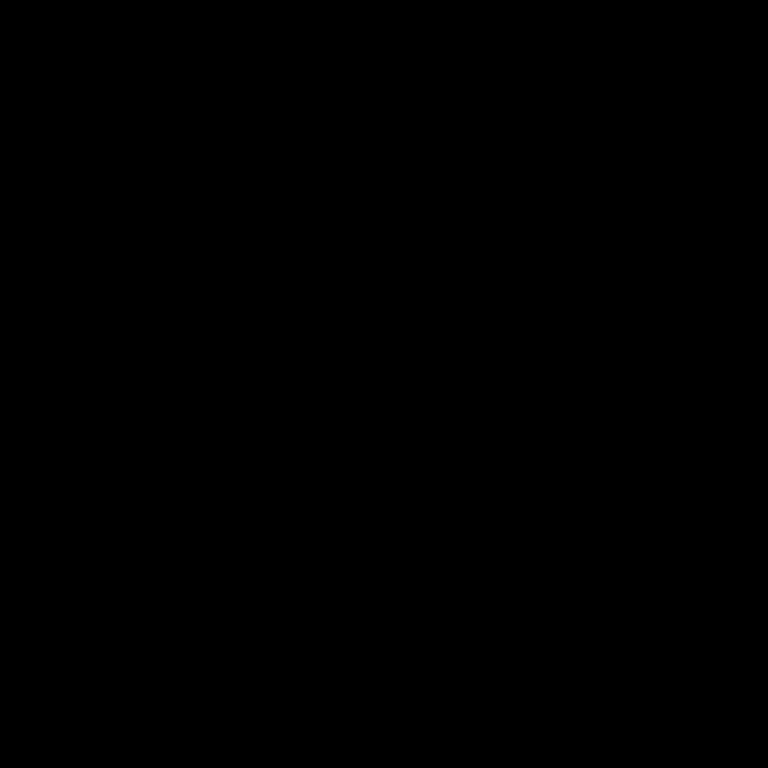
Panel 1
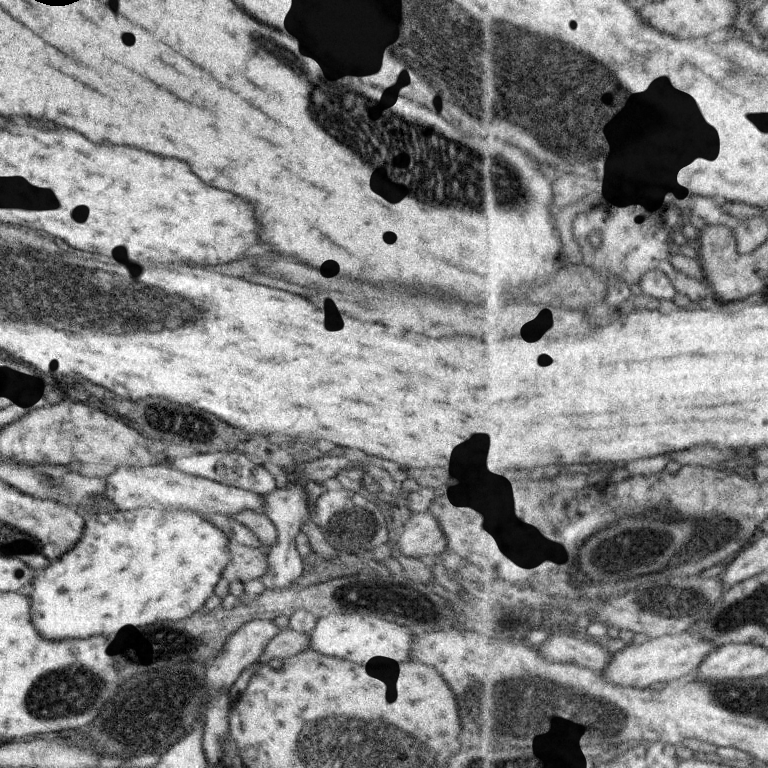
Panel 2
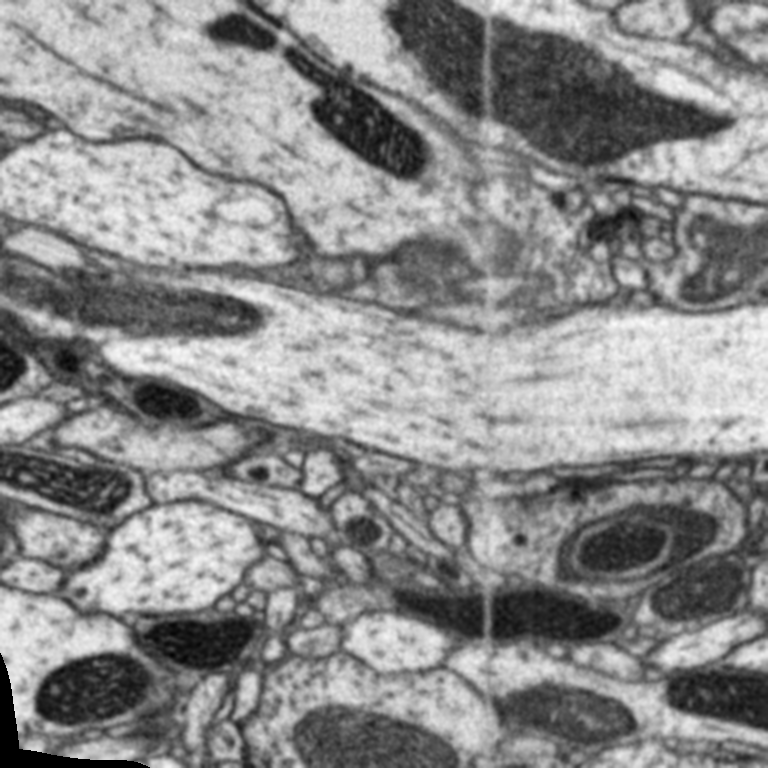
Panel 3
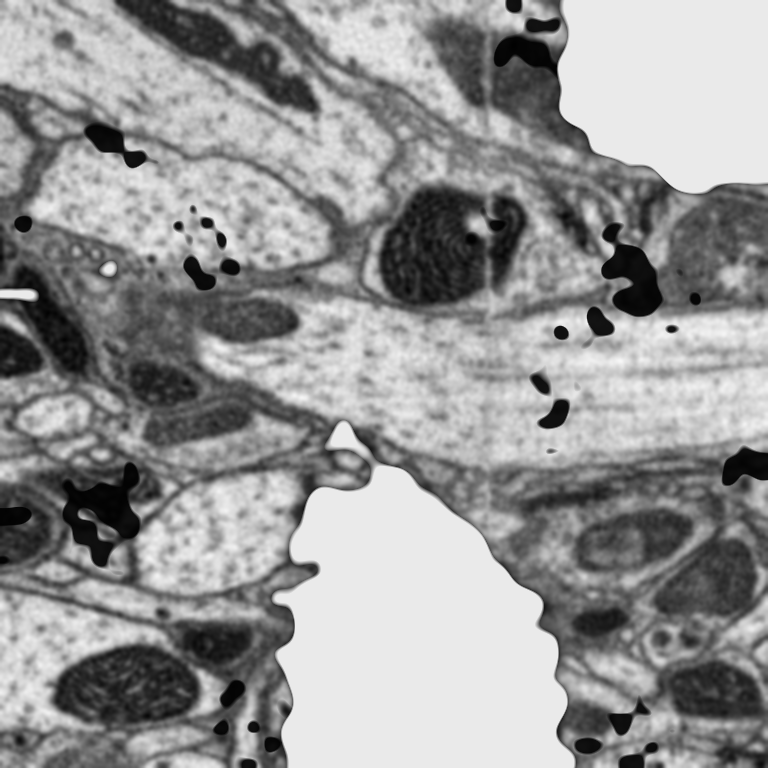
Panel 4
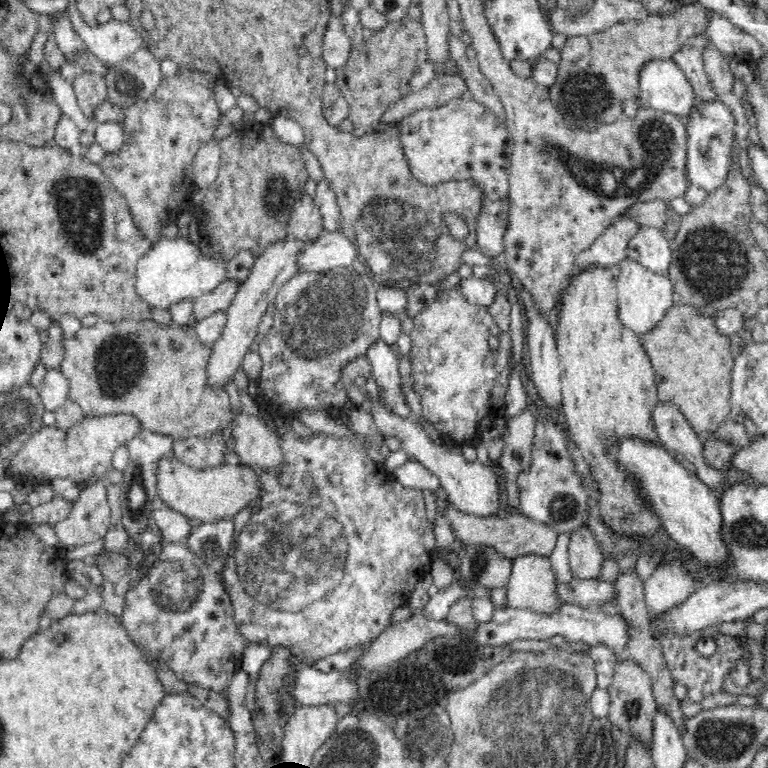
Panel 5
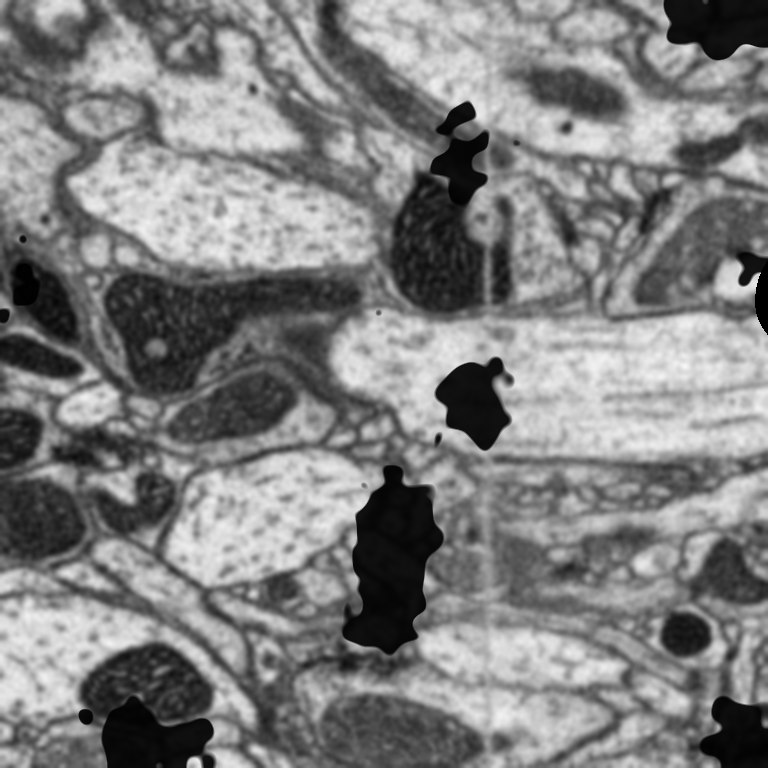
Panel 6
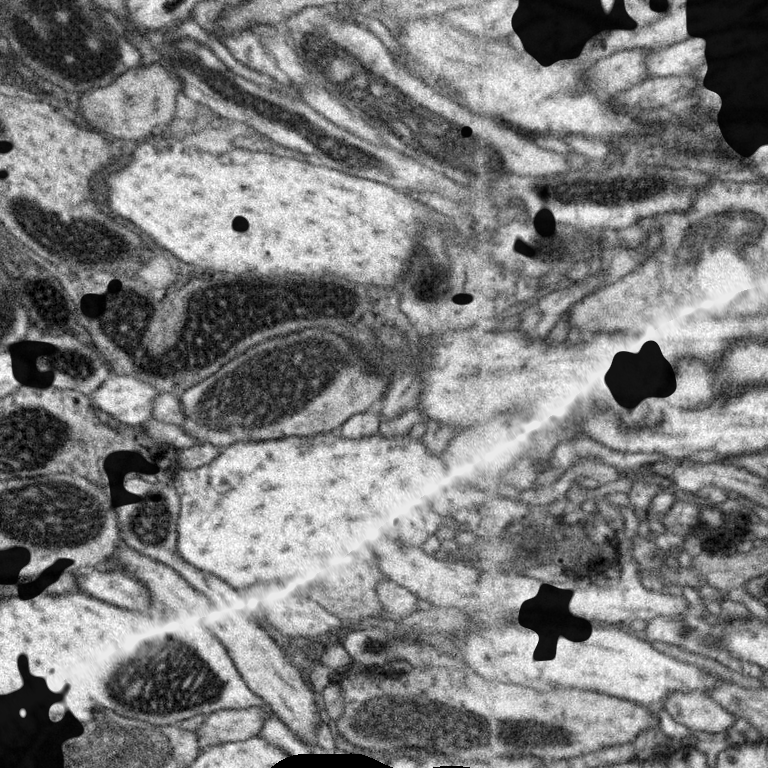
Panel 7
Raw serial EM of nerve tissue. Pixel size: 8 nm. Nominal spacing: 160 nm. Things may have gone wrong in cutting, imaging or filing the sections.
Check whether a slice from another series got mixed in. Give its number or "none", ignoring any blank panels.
5

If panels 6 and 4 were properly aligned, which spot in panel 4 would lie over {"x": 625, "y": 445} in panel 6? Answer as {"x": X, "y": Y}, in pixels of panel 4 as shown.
{"x": 625, "y": 445}

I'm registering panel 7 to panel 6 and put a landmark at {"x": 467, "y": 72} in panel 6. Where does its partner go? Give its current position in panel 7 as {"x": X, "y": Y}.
{"x": 461, "y": 75}

